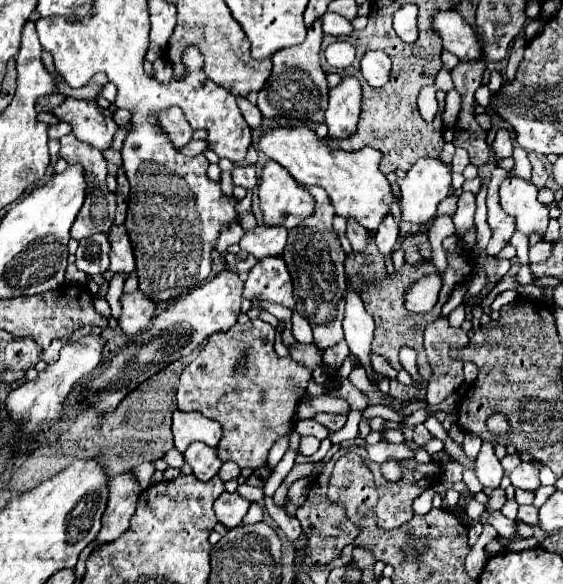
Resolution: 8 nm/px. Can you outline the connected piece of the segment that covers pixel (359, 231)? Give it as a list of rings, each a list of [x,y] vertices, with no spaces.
[[[348,221],[348,233],[346,233],[346,237],[348,237],[348,241],[352,243],[352,249],[354,251],[360,251],[360,249],[364,249],[364,245],[368,245],[368,241],[370,241],[370,231],[368,229],[364,229],[360,223],[356,223],[356,221]]]

